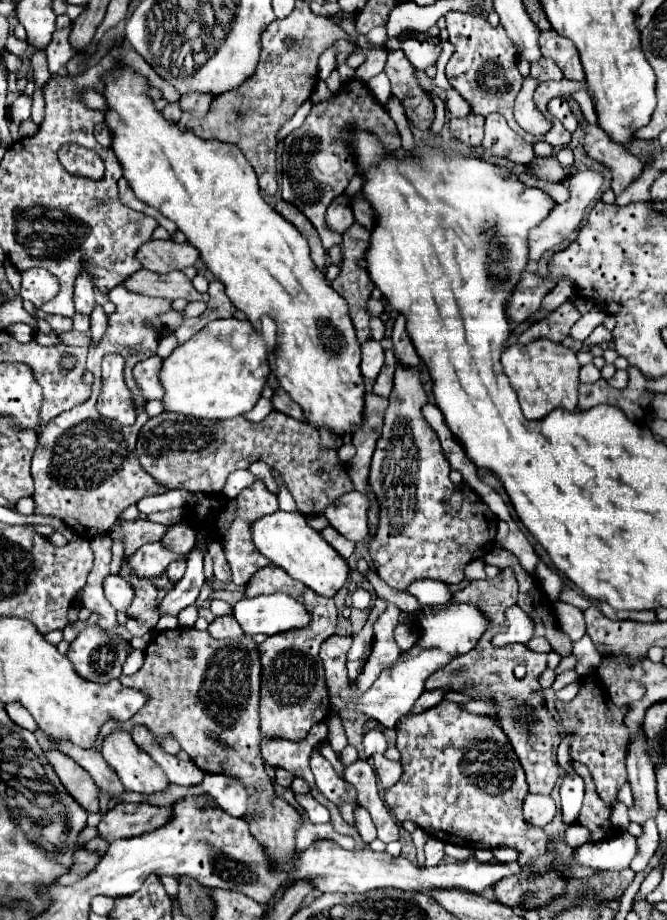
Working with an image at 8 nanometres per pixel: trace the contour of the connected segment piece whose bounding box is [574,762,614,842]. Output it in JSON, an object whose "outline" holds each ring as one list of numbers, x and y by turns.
{"outline":[[574,762,574,768,586,782,586,794,584,794,584,804,582,804,582,812,580,812,578,822,582,826,590,828,592,842,598,842,598,840,604,840,604,838,612,838,614,836,614,828,608,822,610,808,606,808,602,804,602,800,598,798,590,770,586,766,582,766,580,762]]}

